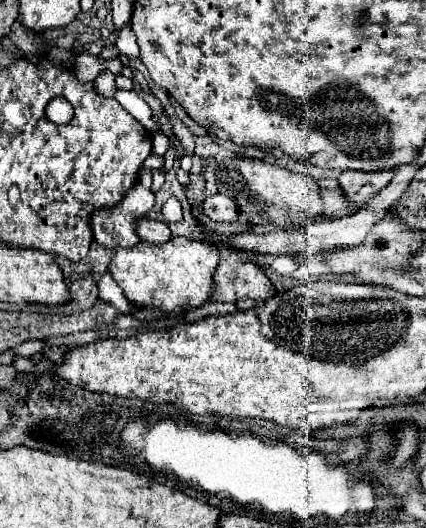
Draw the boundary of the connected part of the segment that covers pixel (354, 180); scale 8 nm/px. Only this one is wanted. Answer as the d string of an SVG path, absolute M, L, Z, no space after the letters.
M347 169L339 177L339 185L343 185L345 195L359 209L365 203L369 203L377 195L377 191L387 187L389 181L393 179L393 175L395 175L395 169L383 169L383 171Z

